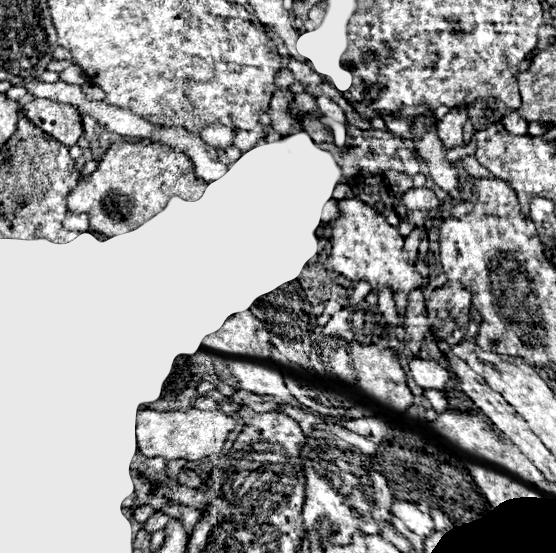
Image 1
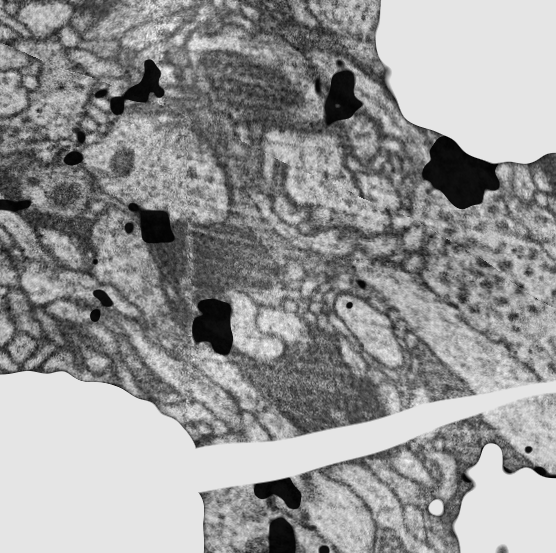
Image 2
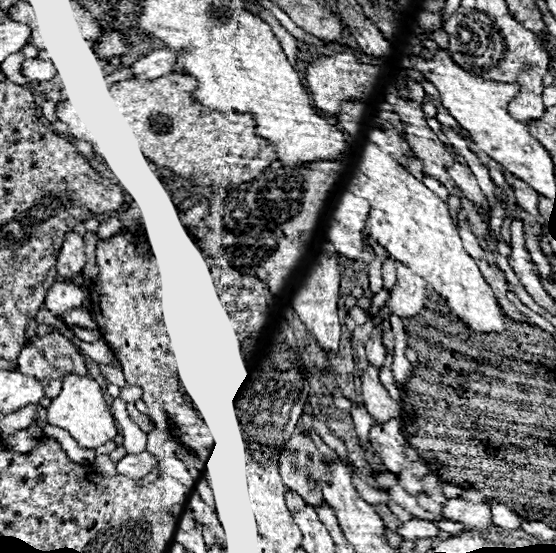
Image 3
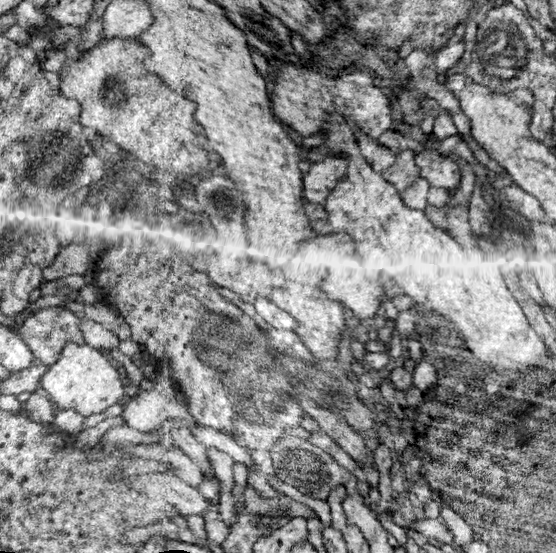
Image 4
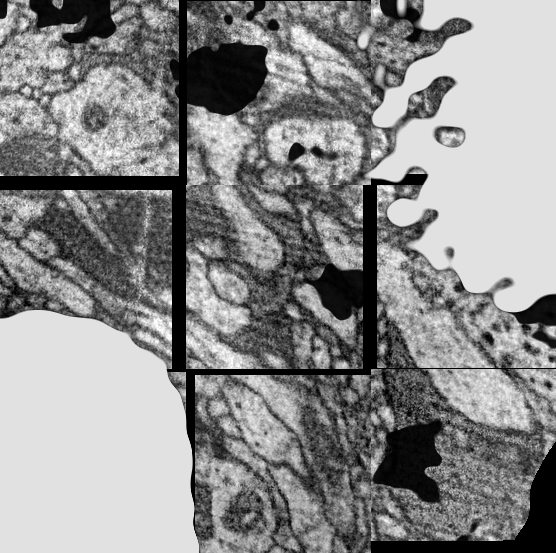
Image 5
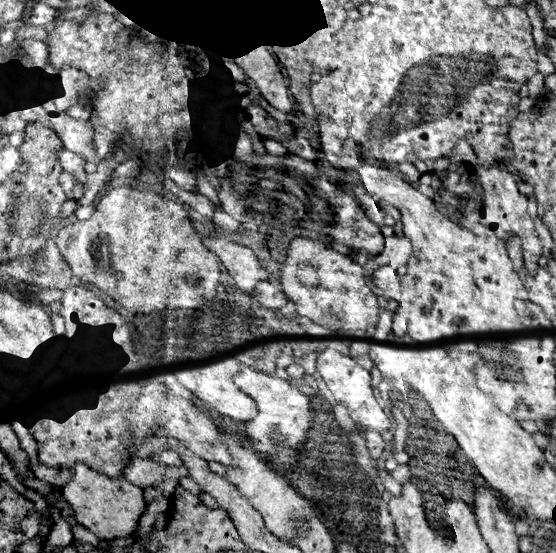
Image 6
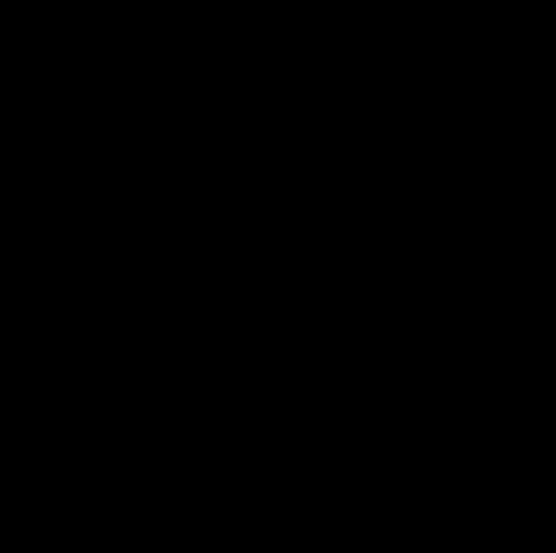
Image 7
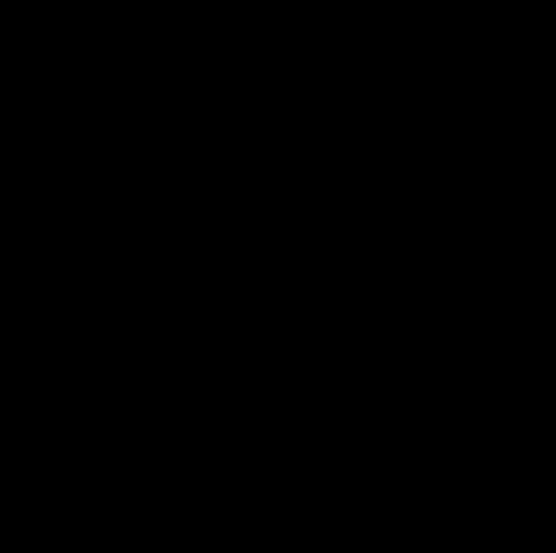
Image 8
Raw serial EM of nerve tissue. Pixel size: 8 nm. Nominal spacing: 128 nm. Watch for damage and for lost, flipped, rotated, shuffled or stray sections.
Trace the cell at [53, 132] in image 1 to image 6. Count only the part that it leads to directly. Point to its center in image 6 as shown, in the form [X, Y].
[74, 191]

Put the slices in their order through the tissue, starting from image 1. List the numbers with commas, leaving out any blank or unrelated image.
1, 6, 2, 5, 4, 3

